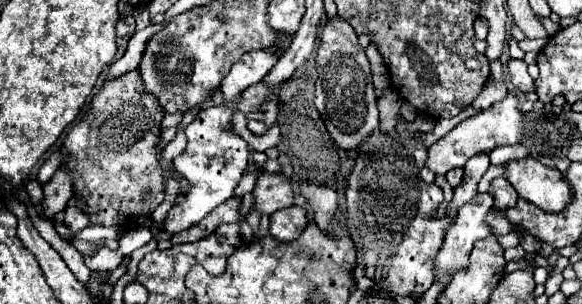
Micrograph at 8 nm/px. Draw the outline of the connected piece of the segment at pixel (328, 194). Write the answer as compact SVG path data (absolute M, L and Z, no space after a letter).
M301 183L301 195L307 199L307 203L313 211L315 223L323 229L329 229L329 221L335 215L335 211L339 209L337 191L327 189L327 187L319 187L313 183Z

